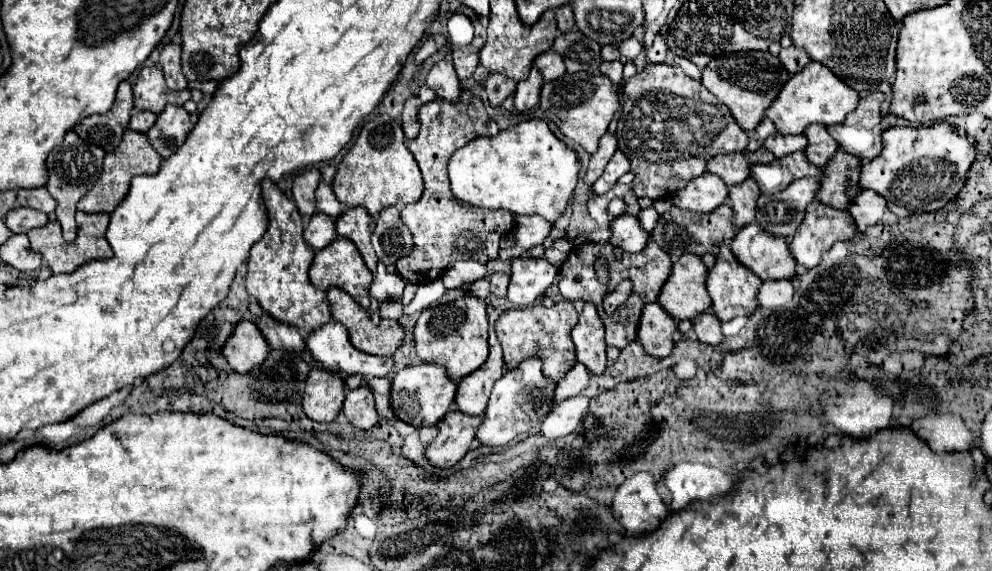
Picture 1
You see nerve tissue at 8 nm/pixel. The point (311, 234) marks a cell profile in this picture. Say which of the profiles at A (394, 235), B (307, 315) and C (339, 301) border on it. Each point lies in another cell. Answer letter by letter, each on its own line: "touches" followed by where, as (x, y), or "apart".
A: apart
B: touches (304, 239)
C: apart

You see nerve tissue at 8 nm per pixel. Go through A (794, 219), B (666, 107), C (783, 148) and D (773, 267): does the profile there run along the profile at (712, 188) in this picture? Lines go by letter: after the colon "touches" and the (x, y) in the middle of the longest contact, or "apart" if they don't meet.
A: apart
B: touches (687, 183)
C: apart
D: apart

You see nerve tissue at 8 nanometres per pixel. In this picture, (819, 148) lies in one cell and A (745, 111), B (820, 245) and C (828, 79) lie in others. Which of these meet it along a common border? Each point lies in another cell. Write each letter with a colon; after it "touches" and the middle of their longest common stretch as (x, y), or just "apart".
A: apart
B: apart
C: touches (814, 123)

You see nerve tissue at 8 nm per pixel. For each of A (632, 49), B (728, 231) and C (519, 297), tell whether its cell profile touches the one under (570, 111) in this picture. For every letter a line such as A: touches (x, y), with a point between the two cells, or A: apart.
A: apart
B: apart
C: apart

